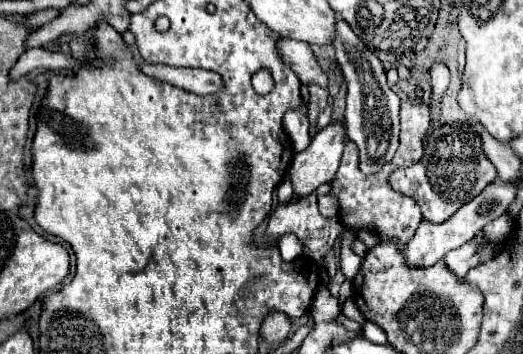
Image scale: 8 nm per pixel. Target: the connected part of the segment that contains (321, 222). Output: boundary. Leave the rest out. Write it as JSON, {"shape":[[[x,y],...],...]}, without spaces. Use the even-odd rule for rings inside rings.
{"shape":[[[309,194],[305,198],[291,198],[289,202],[285,204],[277,204],[271,218],[269,218],[269,236],[271,240],[277,240],[279,236],[287,234],[287,232],[295,232],[299,236],[299,240],[305,244],[305,250],[303,254],[305,256],[311,256],[311,260],[319,262],[321,258],[325,258],[325,254],[333,248],[333,242],[345,232],[345,224],[339,220],[339,216],[335,218],[325,218],[321,216],[319,208],[317,208],[317,194]]]}

